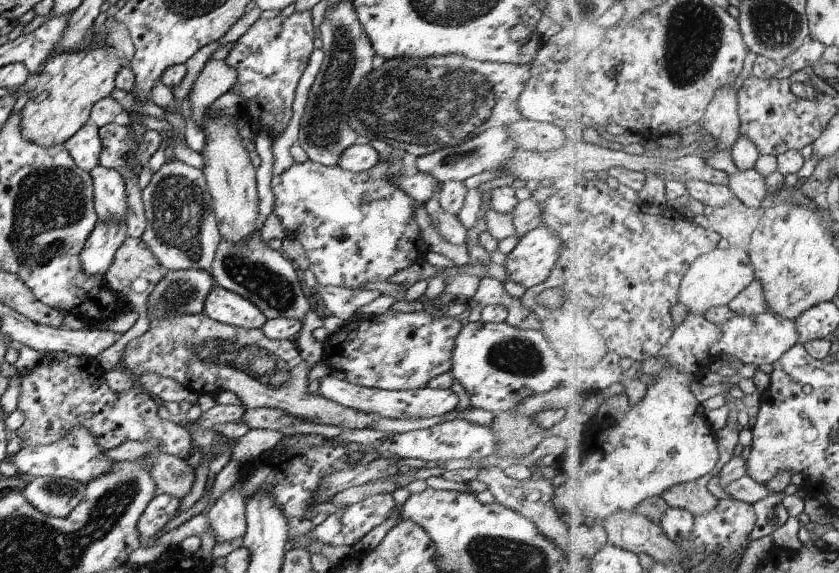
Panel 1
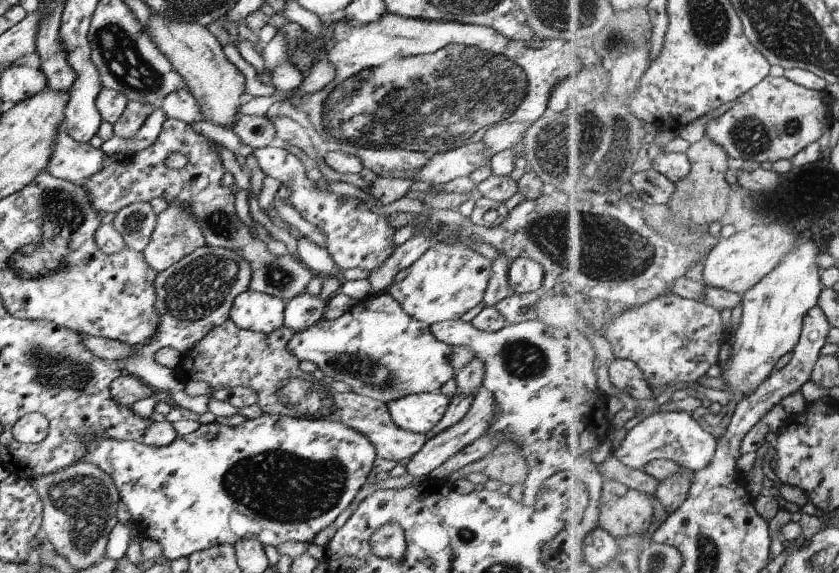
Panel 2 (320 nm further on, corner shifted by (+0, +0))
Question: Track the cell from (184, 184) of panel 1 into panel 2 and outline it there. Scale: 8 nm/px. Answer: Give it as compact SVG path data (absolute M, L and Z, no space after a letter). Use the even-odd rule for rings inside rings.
M175 200L166 202L166 204L165 210L155 215L155 227L151 232L149 244L142 251L143 261L156 273L162 272L171 264L181 260L183 256L206 245L195 216L191 216L191 212L185 208L185 204L175 204Z

